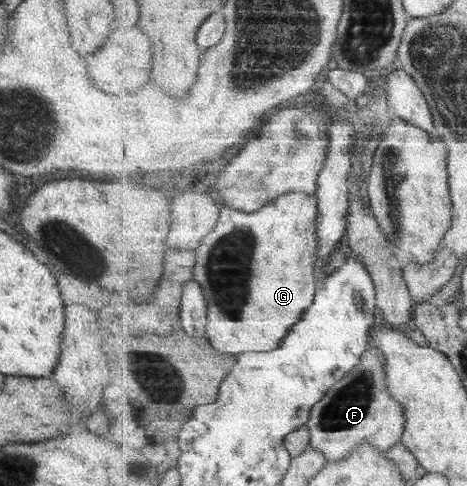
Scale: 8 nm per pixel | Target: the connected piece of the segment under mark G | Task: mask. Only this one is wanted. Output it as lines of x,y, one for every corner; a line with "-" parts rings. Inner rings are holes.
291,192
280,195
255,213
221,205
215,231
205,237
196,249
197,263
193,274
193,280
205,292
208,305
207,337
215,349
234,356
252,351
276,350
292,327
303,319
308,307
313,305
320,285
316,279
320,246
317,201
317,195

